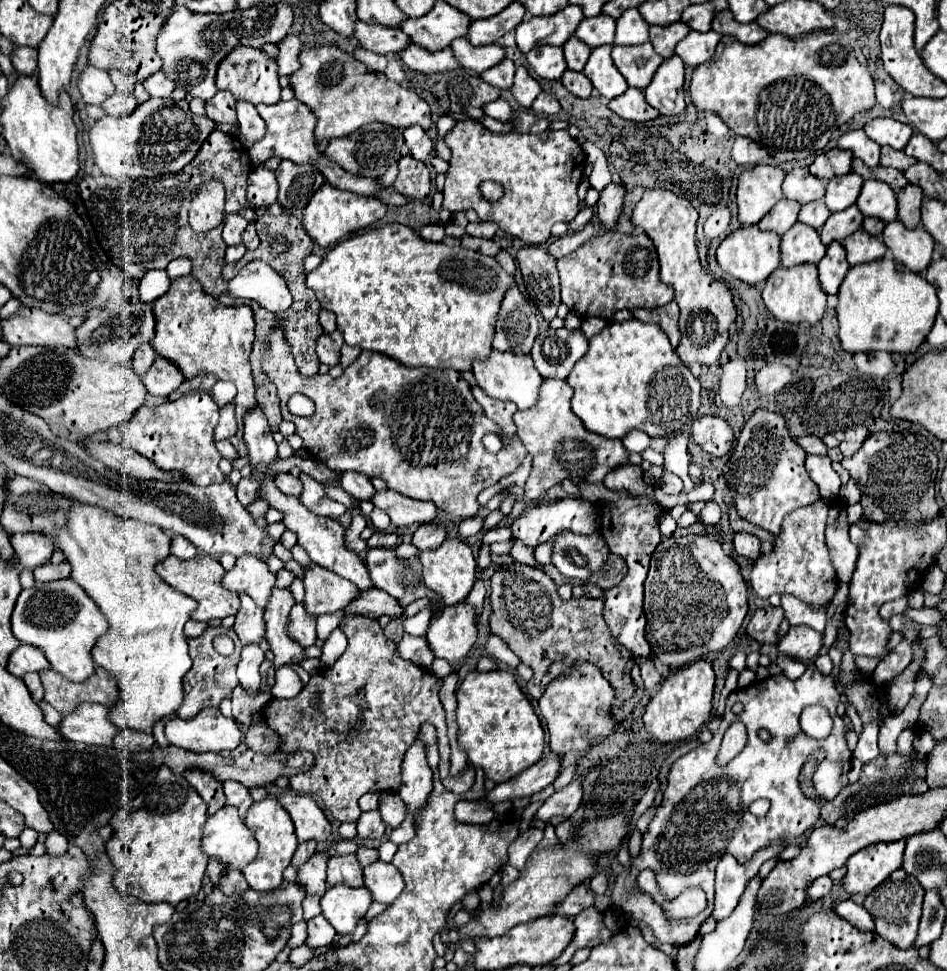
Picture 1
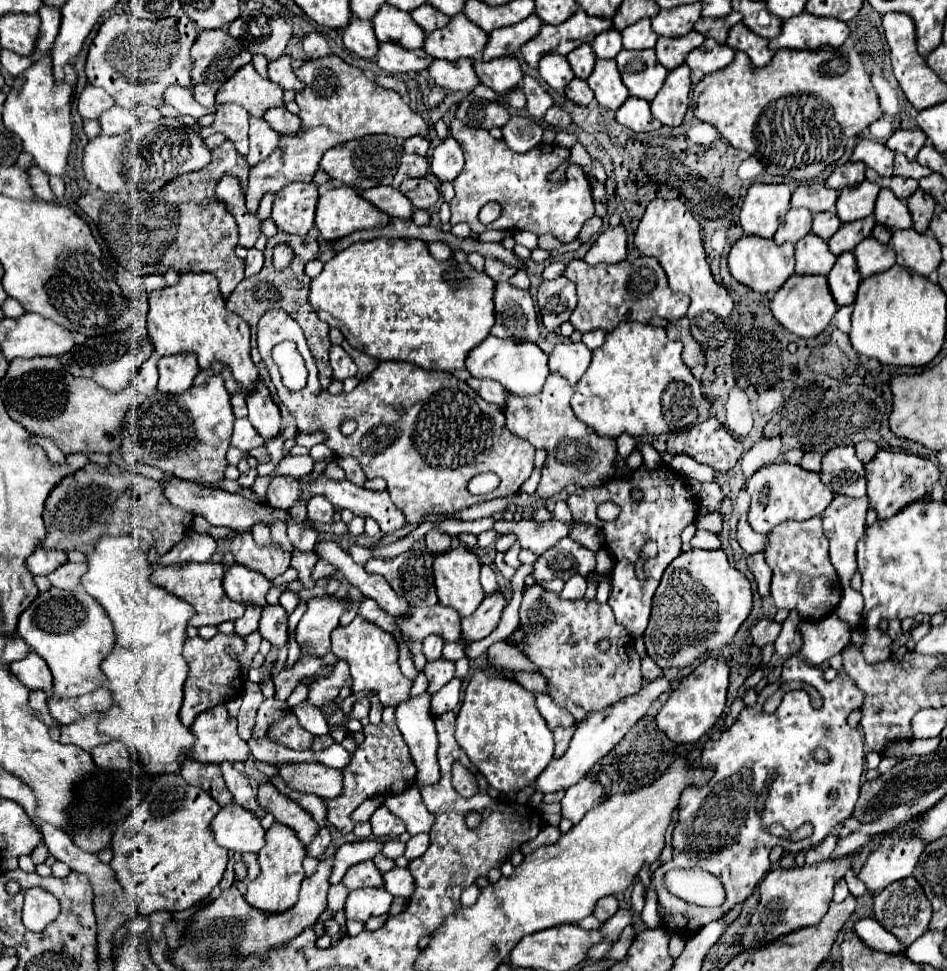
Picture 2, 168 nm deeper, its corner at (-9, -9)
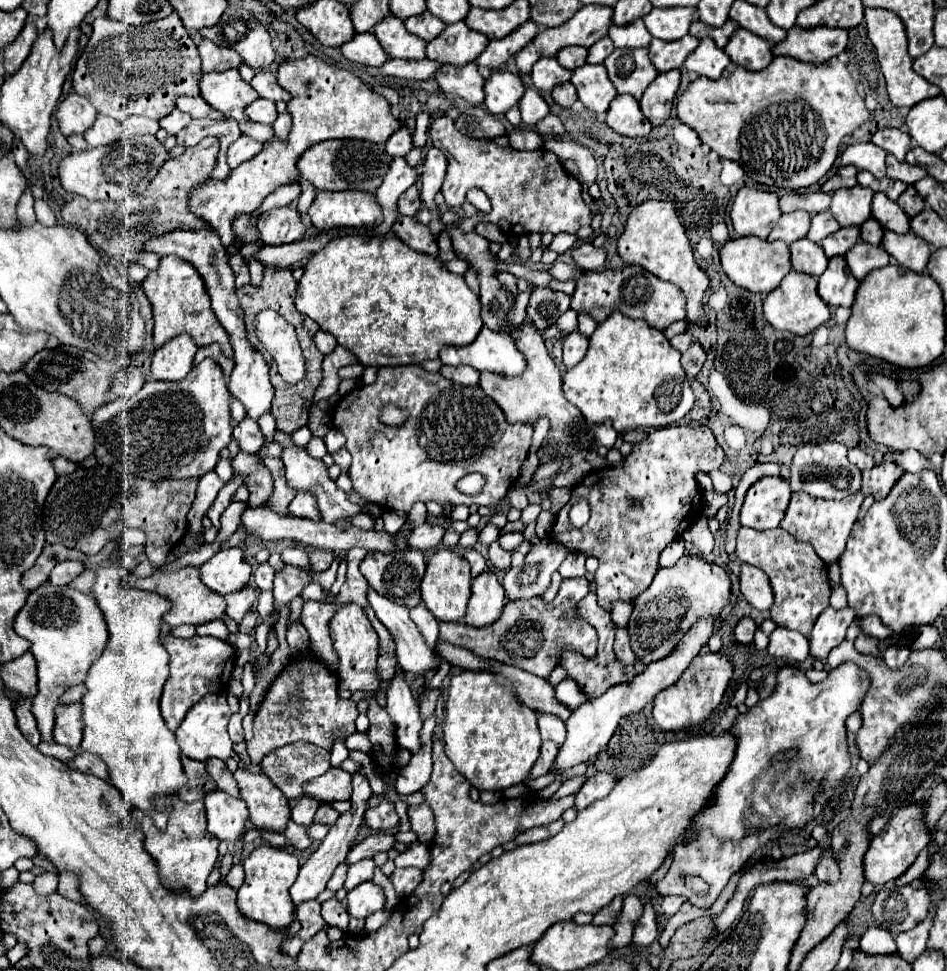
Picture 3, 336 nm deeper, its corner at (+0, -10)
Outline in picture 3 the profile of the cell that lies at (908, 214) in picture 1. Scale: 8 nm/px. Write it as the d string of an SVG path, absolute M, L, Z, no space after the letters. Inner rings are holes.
M908 185L908 189L898 197L898 205L904 209L908 217L914 217L924 209L924 199L918 195L918 191L912 185Z

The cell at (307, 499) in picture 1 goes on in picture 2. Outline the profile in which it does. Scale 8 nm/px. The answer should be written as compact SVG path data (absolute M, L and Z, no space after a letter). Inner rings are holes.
M323 496L311 498L311 502L307 502L307 518L317 520L317 522L327 522L327 524L333 522L331 502L327 502L327 498L323 498Z

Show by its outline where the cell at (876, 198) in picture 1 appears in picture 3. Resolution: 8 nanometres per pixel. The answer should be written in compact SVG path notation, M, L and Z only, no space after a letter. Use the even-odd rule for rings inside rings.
M876 193L872 201L872 217L882 223L884 229L894 233L906 233L910 231L910 219L908 215L898 207L898 203L890 201L886 195Z

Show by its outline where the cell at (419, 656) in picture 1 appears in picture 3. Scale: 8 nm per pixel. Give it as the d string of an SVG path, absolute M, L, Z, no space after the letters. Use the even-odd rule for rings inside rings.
M438 689L426 693L426 697L424 697L422 703L420 703L420 715L422 715L422 721L426 721L426 719L434 713L436 703L438 703L438 697L440 697L440 691L438 691Z

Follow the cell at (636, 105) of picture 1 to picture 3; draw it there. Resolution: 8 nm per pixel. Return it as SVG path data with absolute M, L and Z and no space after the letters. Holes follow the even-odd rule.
M616 95L606 113L606 125L624 137L644 137L652 129L638 101L630 99L630 95Z

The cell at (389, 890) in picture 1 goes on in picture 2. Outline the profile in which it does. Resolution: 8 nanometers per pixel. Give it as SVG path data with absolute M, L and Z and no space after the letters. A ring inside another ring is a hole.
M393 868L393 870L389 870L389 872L383 874L383 886L393 896L409 898L413 894L415 880L413 880L413 876L409 874L407 868Z

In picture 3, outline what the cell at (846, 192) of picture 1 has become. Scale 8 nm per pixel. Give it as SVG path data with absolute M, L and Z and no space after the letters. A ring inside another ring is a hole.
M860 185L850 189L838 189L832 195L830 211L842 227L862 225L870 217L872 197L874 197L874 191Z

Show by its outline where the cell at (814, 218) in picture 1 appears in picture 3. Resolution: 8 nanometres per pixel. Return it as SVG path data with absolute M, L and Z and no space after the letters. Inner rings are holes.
M822 211L820 215L814 215L812 217L812 225L810 225L810 231L808 231L808 239L814 241L814 243L820 243L822 239L826 239L832 233L836 233L838 229L840 229L840 225L832 217L832 213L830 211Z

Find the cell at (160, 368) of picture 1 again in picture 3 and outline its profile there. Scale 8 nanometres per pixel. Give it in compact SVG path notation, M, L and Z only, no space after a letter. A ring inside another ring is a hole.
M178 335L156 349L152 357L152 377L160 381L180 381L194 365L198 347L190 335Z

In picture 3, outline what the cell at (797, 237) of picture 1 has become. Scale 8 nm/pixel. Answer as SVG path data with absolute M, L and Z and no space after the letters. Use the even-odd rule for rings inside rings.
M798 239L790 245L792 253L792 269L808 273L812 277L820 277L828 265L828 259L822 251L822 247L810 239Z

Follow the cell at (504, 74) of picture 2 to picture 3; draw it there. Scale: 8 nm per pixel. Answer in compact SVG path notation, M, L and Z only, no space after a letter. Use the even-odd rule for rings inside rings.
M494 71L486 79L486 99L484 105L492 115L504 115L510 107L518 105L522 99L524 83L518 75L508 71Z

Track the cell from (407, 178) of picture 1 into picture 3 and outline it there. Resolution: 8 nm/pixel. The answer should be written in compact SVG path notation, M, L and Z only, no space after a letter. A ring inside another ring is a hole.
M412 185L400 195L398 213L406 215L406 217L414 217L418 211L420 211L420 193L418 193L416 185Z

